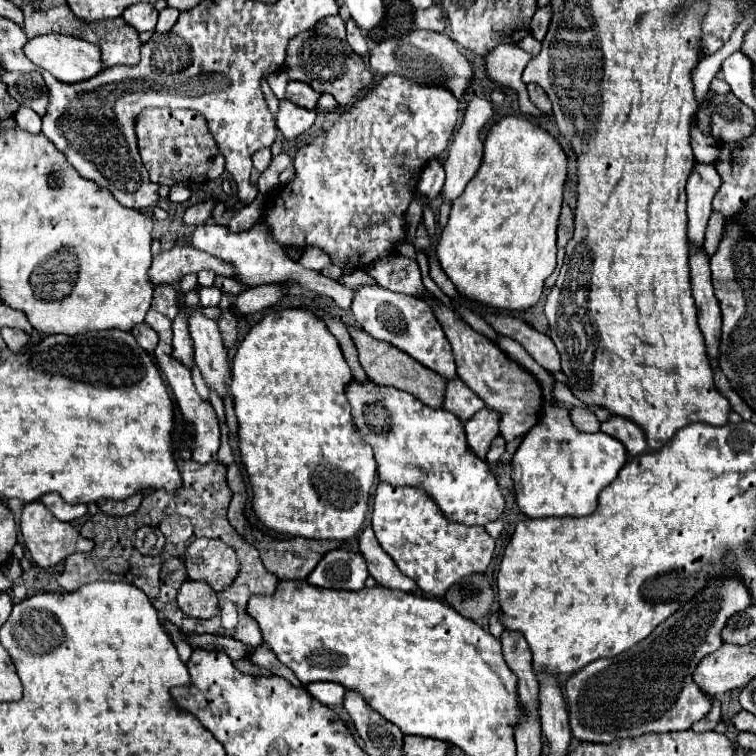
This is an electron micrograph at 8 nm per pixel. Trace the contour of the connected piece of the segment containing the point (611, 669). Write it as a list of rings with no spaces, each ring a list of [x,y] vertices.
[[[726,576],[726,582],[710,584],[634,650],[584,666],[566,682],[572,734],[584,742],[610,744],[612,740],[646,732],[688,730],[710,712],[710,698],[698,690],[692,672],[706,654],[722,646],[720,630],[726,620],[750,604],[754,602],[750,602],[742,582]]]

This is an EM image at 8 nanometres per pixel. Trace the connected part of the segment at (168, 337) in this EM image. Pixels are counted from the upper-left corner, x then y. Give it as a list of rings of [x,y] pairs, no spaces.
[[[148,310],[146,322],[158,332],[160,342],[158,342],[158,346],[156,346],[156,350],[154,350],[154,358],[156,358],[158,366],[160,366],[160,370],[164,372],[164,376],[166,376],[166,380],[168,380],[168,386],[172,388],[172,392],[174,392],[174,396],[176,396],[176,400],[178,400],[182,418],[184,418],[186,422],[194,424],[196,438],[194,438],[194,442],[192,442],[192,460],[196,460],[196,462],[200,462],[200,464],[214,462],[214,460],[216,460],[216,452],[218,452],[218,448],[220,448],[220,426],[218,426],[216,412],[214,412],[214,408],[212,408],[208,402],[204,402],[204,400],[198,396],[198,392],[196,392],[196,388],[194,388],[194,384],[192,384],[190,370],[188,370],[182,362],[178,362],[178,360],[172,358],[172,322],[170,322],[168,318],[164,318],[162,314],[158,314],[156,310]]]

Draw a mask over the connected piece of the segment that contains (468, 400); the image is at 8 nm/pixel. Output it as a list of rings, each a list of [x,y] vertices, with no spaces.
[[[460,378],[448,382],[444,394],[444,410],[454,412],[462,422],[466,422],[480,408],[484,408],[484,400],[476,396]]]

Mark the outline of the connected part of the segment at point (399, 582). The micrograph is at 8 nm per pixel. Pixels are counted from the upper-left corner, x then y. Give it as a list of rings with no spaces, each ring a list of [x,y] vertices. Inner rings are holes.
[[[368,526],[364,528],[362,536],[360,536],[360,552],[368,564],[368,572],[370,576],[386,588],[396,588],[396,590],[404,590],[404,592],[414,592],[416,584],[410,578],[404,578],[404,574],[396,568],[394,560],[382,550],[382,546],[378,544],[374,530]]]

